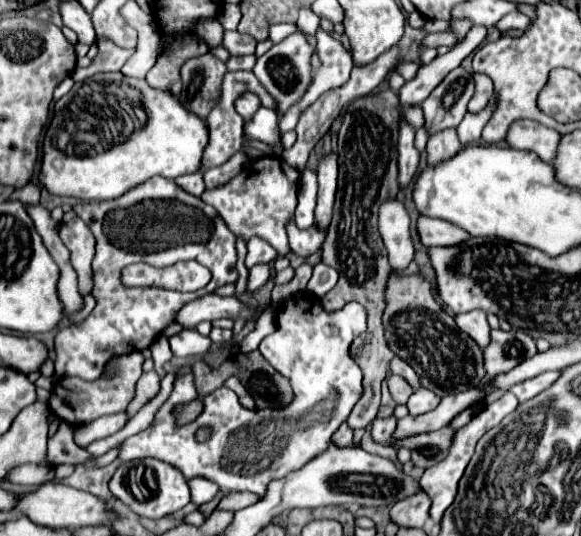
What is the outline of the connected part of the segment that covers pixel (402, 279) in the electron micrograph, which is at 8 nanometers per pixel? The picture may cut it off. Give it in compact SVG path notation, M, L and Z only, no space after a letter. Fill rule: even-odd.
M391 271L385 285L385 299L387 307L383 311L383 329L389 349L417 371L425 389L443 397L473 389L481 383L487 375L483 351L457 327L455 319L445 313L437 301L437 289L431 281L421 273L399 275Z

